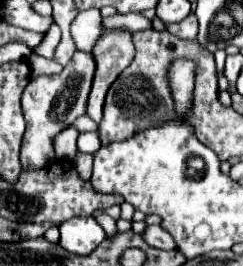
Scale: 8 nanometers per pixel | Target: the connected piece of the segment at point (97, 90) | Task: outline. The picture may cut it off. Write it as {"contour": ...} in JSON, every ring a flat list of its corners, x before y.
{"contour":[[122,31,106,33,96,41,92,55,96,61,96,73,94,73,92,91,88,97,88,115,96,123,100,123,106,91,116,81,116,77,130,65,134,57,132,35]]}

